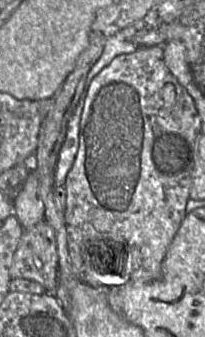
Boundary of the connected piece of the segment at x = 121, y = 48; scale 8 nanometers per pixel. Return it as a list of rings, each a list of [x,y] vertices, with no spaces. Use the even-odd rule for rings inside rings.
[[[110,34],[107,37],[101,57],[93,65],[87,75],[82,77],[77,85],[76,92],[72,101],[72,114],[79,101],[83,98],[87,85],[102,69],[108,66],[114,58],[121,55],[134,53],[141,48],[145,47],[138,47],[132,42],[118,38],[115,34]]]

